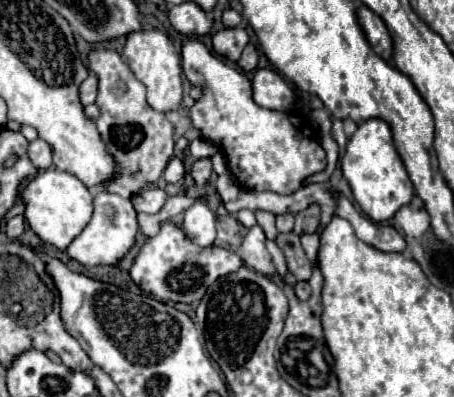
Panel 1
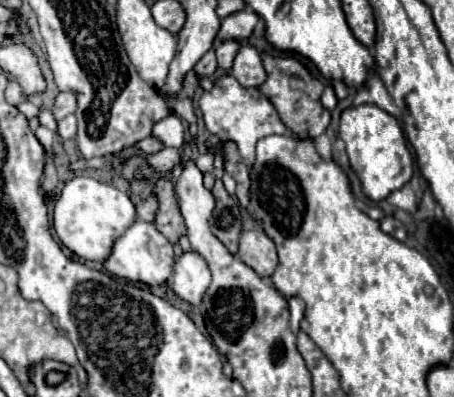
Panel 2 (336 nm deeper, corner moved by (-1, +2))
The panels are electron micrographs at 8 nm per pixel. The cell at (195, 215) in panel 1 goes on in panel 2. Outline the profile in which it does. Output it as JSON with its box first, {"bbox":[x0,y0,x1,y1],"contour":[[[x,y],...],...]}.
{"bbox":[172,250,210,306],"contour":[[[196,250],[182,252],[182,256],[178,256],[174,262],[172,290],[182,300],[188,300],[192,306],[198,306],[208,284],[210,284],[210,268],[206,260]]]}

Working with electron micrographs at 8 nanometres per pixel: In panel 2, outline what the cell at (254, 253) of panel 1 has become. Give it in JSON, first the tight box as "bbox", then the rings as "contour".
{"bbox":[238,228,278,278],"contour":[[[260,228],[242,232],[238,254],[242,262],[248,264],[262,278],[268,278],[278,264],[274,242]]]}

